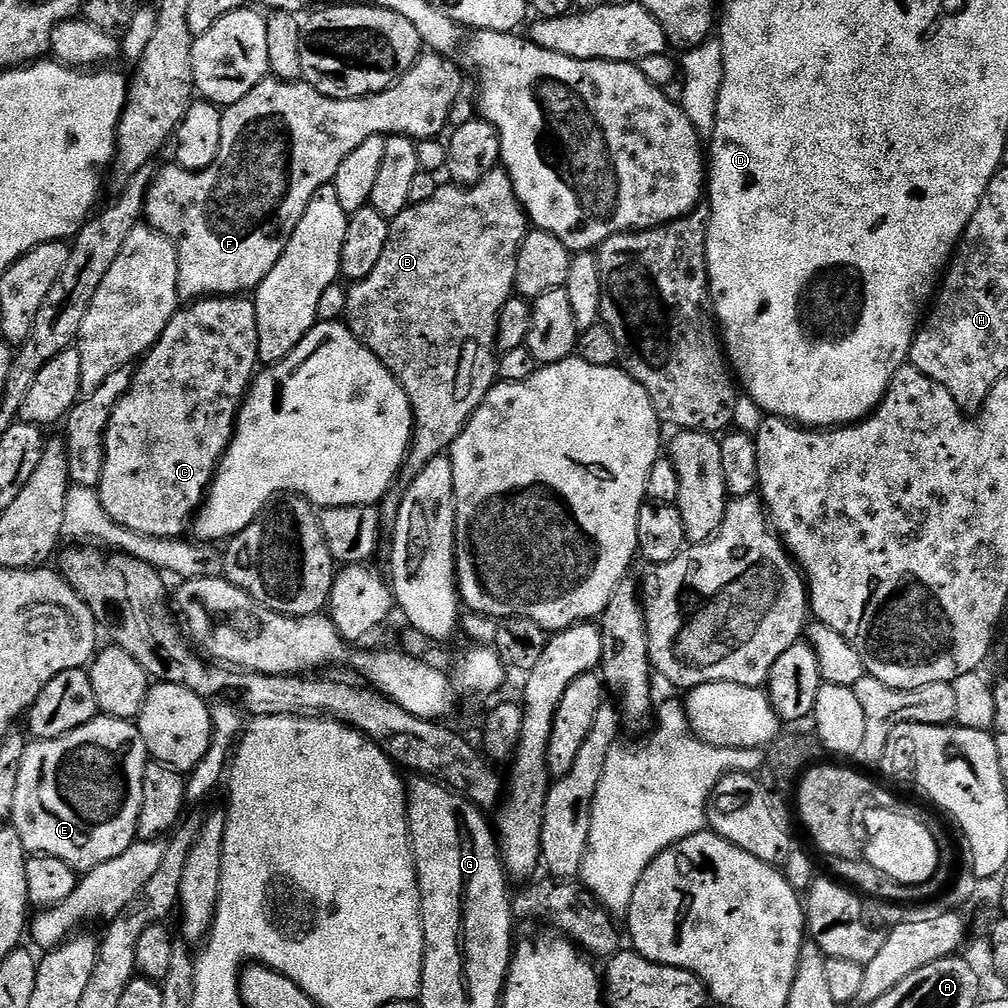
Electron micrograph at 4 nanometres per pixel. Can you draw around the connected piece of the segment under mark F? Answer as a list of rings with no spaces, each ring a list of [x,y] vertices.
[[[424,54],[401,80],[397,80],[386,90],[373,92],[371,96],[353,100],[335,100],[329,96],[323,96],[306,82],[269,78],[263,80],[258,86],[254,86],[254,90],[250,90],[250,94],[246,94],[246,98],[227,105],[223,109],[222,146],[218,150],[218,158],[214,158],[212,165],[201,172],[191,172],[181,168],[175,162],[169,163],[169,168],[155,175],[153,184],[149,188],[147,202],[144,204],[144,220],[163,236],[170,238],[173,242],[178,242],[178,294],[181,301],[195,302],[210,296],[238,296],[251,293],[256,289],[264,281],[266,274],[270,274],[270,270],[274,270],[278,258],[282,258],[298,222],[302,222],[302,214],[306,214],[306,206],[310,206],[310,198],[314,198],[314,194],[318,194],[318,190],[322,190],[322,186],[332,183],[334,174],[338,174],[338,166],[342,166],[342,162],[346,162],[347,156],[352,151],[358,150],[358,146],[362,146],[362,142],[366,142],[366,138],[375,136],[385,138],[409,136],[410,139],[417,142],[439,137],[440,131],[449,127],[450,110],[465,87],[463,74],[465,75],[461,65],[455,59],[443,54]]]

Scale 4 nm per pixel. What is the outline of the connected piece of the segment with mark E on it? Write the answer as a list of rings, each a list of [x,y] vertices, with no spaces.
[[[97,714],[90,722],[86,722],[86,726],[82,726],[62,738],[36,740],[29,743],[26,754],[22,758],[22,770],[18,770],[18,790],[14,790],[14,810],[11,818],[11,823],[22,838],[25,853],[62,858],[62,862],[66,862],[80,874],[88,873],[92,868],[108,859],[117,858],[137,839],[138,814],[142,810],[142,778],[146,774],[146,766],[149,762],[146,742],[142,742],[139,727],[131,720],[119,720],[103,714]]]

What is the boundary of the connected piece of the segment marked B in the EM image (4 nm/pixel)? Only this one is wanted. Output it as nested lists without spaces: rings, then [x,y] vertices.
[[[489,170],[483,180],[471,186],[457,186],[451,182],[445,183],[426,202],[409,204],[398,218],[390,221],[386,250],[382,250],[382,258],[378,258],[378,266],[364,280],[355,281],[348,288],[348,301],[344,316],[348,329],[364,343],[367,348],[378,357],[394,374],[394,378],[406,390],[408,401],[412,407],[412,444],[408,448],[408,459],[404,461],[402,476],[410,481],[424,469],[426,462],[436,456],[443,456],[452,447],[452,443],[462,434],[468,419],[478,410],[478,406],[486,398],[492,385],[498,380],[498,353],[496,351],[496,335],[498,334],[498,318],[502,314],[502,306],[514,295],[516,287],[516,271],[518,270],[518,250],[524,239],[528,237],[530,221],[524,212],[520,199],[516,196],[514,186],[510,182],[507,172],[503,170]]]

